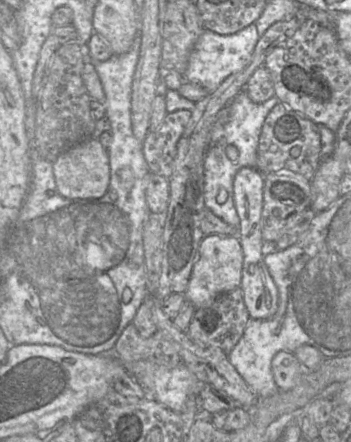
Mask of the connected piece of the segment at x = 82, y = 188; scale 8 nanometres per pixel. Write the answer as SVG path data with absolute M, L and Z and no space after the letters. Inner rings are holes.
M89 138L63 152L53 163L54 176L59 192L69 199L97 199L110 184L110 159L108 148L99 139Z

